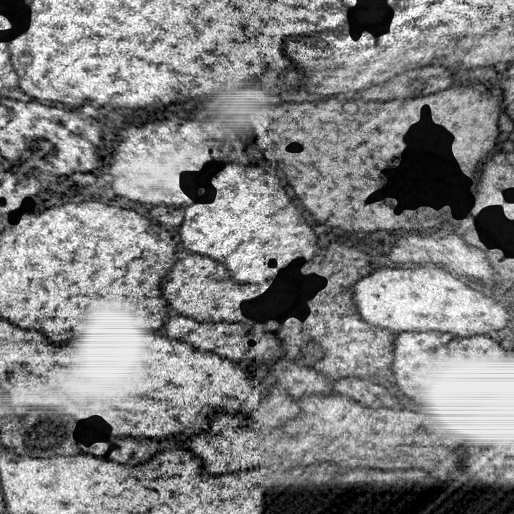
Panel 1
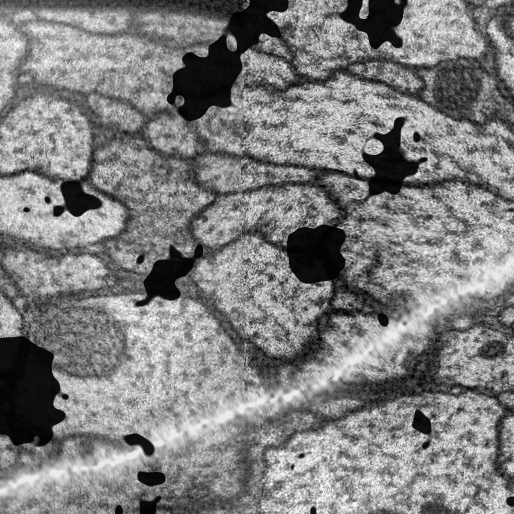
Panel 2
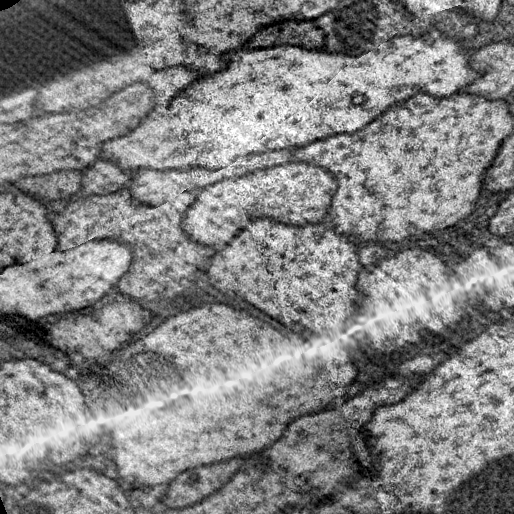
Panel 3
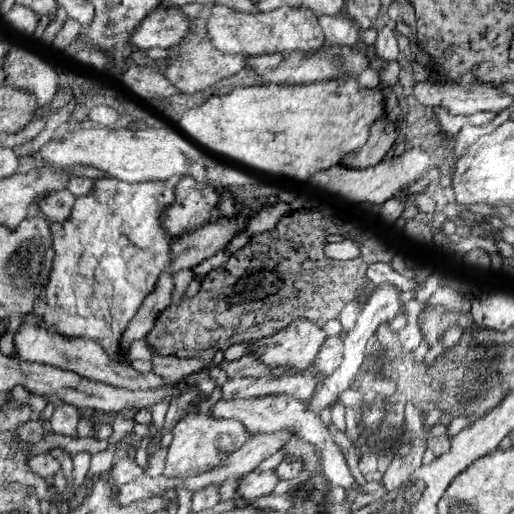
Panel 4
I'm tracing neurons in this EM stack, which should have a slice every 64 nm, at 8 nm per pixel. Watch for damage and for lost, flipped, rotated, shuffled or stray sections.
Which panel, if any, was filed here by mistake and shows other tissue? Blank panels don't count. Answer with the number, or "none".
4

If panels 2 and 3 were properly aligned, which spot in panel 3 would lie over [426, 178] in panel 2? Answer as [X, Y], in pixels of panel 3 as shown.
[378, 108]

